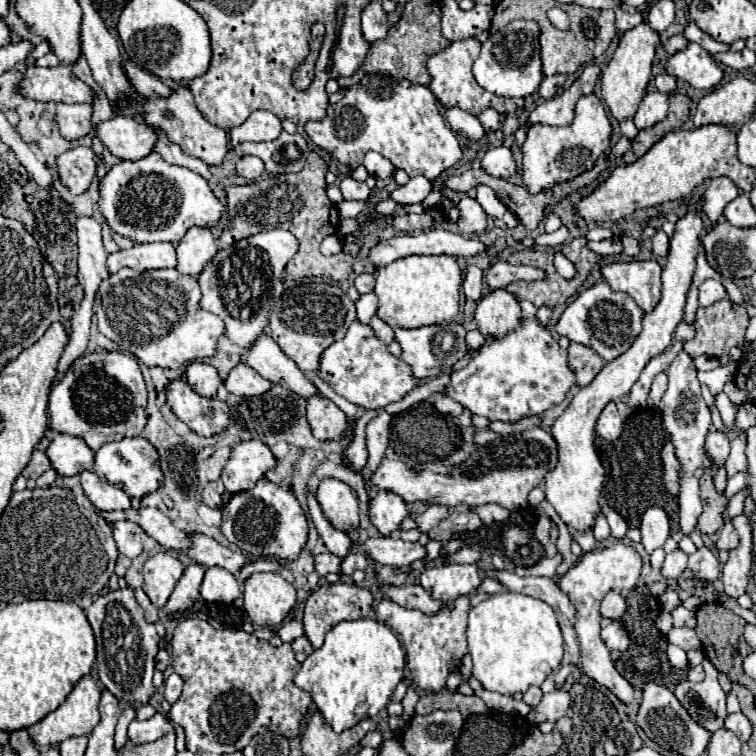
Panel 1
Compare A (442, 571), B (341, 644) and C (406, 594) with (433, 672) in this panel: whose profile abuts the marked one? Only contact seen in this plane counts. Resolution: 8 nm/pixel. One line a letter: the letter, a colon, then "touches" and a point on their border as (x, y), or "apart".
A: touches (462, 596)
B: touches (396, 636)
C: touches (410, 608)

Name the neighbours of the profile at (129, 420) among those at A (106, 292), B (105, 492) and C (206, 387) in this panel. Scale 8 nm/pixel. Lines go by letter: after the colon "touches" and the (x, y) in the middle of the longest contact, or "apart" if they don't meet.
A: touches (131, 352)
B: apart
C: apart

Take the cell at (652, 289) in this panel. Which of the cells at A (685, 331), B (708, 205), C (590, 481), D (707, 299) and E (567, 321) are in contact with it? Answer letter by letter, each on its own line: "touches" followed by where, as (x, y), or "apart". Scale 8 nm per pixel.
A: apart
B: apart
C: touches (661, 292)
D: apart
E: touches (626, 293)

